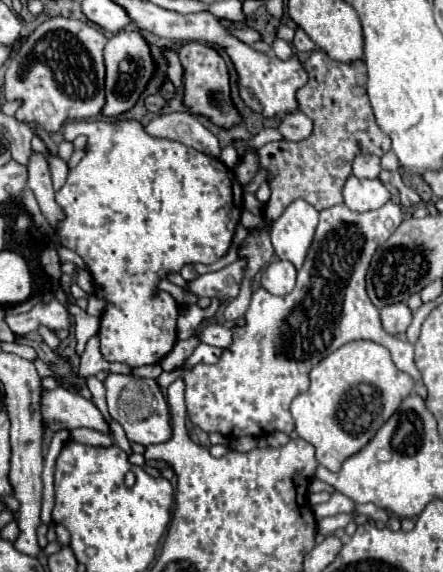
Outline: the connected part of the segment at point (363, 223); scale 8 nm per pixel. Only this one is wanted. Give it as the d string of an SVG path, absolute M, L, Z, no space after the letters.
M387 202L371 212L353 212L345 204L335 204L319 212L319 226L315 230L315 238L307 252L305 264L299 268L297 284L287 296L273 296L265 288L259 288L251 296L251 306L245 312L247 324L243 328L233 328L235 338L229 348L221 354L219 362L213 366L197 364L183 374L185 380L185 404L187 414L193 424L197 424L205 432L219 432L227 438L239 436L263 436L265 432L281 430L285 434L293 432L293 418L289 414L289 404L295 396L303 394L309 386L309 370L323 360L327 354L335 352L347 342L377 342L391 352L395 366L407 372L415 382L415 394L423 400L427 398L427 388L421 380L421 374L413 362L413 346L397 336L391 336L383 330L379 320L379 310L371 304L365 292L365 274L375 254L377 246L381 246L401 224L403 210L395 202Z

